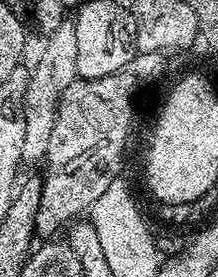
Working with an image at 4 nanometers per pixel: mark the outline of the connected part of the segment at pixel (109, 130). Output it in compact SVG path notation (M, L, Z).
M139 52L121 70L105 74L105 78L76 78L63 91L45 157L47 173L41 176L43 190L41 206L37 208L36 237L54 237L51 235L61 224L82 217L79 215L90 210L111 183L120 179L127 135L135 120L135 95L139 84L147 84L162 74L163 60L165 56L161 52Z

